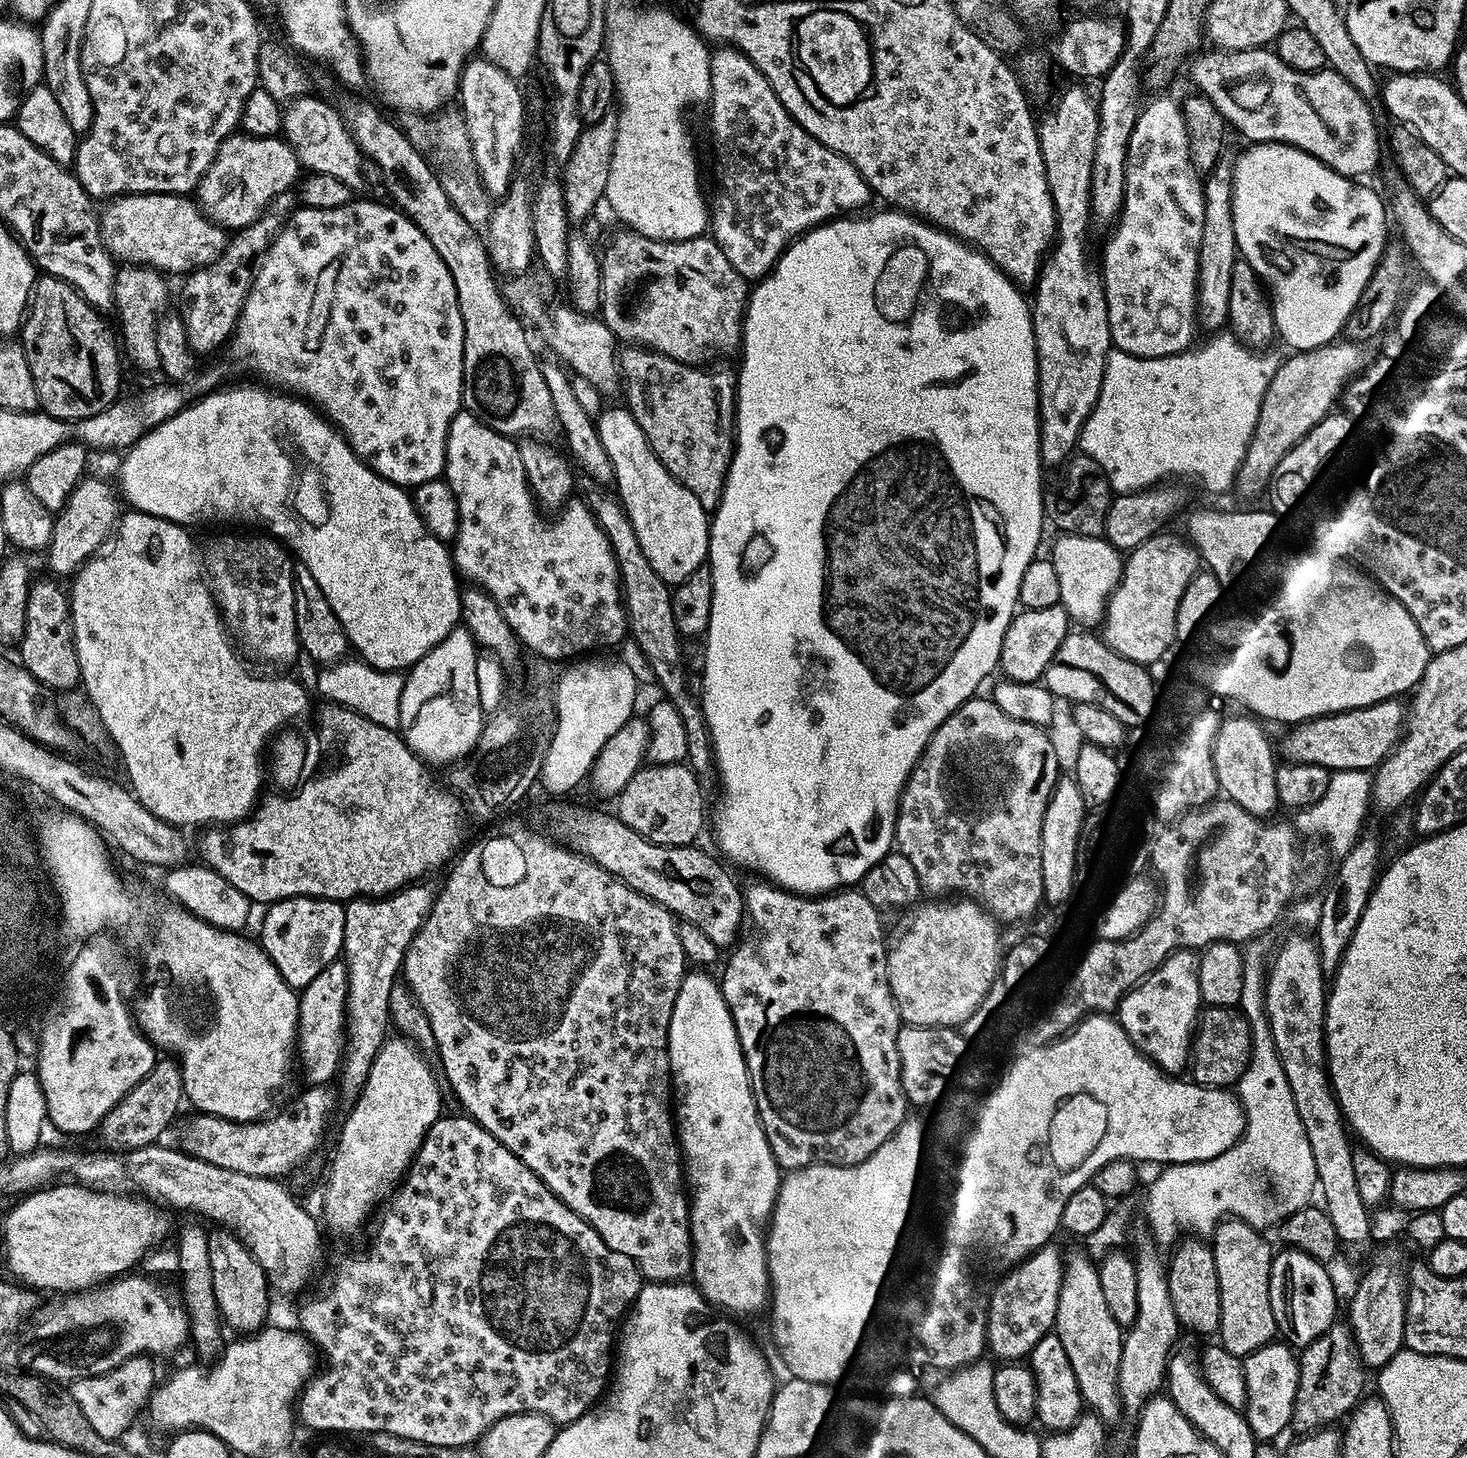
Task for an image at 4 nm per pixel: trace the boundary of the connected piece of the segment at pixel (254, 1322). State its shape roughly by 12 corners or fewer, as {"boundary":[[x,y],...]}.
{"boundary":[[235,1233],[208,1238],[223,1323],[253,1334],[268,1320],[267,1274]]}

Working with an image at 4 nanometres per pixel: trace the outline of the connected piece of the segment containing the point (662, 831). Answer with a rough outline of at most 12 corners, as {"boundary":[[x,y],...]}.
{"boundary":[[649,763],[617,797],[617,819],[655,844],[691,847],[701,777]]}

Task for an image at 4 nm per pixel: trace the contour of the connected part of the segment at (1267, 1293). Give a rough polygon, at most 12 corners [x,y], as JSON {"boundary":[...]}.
{"boundary":[[1231,1219],[1214,1234],[1222,1347],[1272,1344],[1272,1248]]}

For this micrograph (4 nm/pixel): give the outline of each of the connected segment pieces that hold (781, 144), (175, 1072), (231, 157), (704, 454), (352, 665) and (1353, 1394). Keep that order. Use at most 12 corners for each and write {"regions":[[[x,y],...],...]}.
{"regions":[[[739,48],[712,57],[710,232],[749,282],[874,200]],[[180,1065],[155,1070],[103,1120],[101,1149],[157,1145],[185,1100]],[[236,134],[200,181],[204,215],[249,228],[293,191],[291,144]],[[635,346],[626,407],[662,466],[712,510],[734,440],[720,380]],[[359,658],[325,667],[325,701],[393,730],[405,677]],[[1351,1327],[1303,1349],[1294,1428],[1331,1429],[1365,1399]]]}

